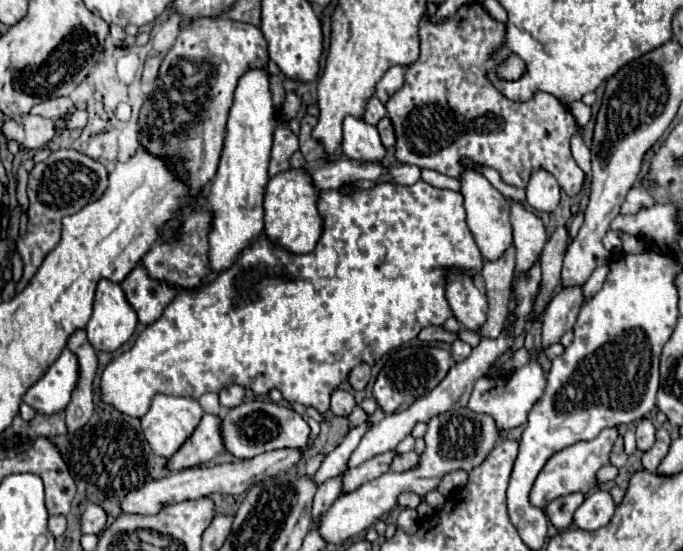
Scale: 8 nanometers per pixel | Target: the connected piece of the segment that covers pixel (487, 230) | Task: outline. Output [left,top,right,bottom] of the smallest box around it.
[460,170,514,260]

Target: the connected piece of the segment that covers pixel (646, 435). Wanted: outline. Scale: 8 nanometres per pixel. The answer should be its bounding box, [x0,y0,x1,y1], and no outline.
[636,420,656,452]

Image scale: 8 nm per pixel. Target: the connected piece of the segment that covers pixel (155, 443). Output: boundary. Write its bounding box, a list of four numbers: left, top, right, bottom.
[142,394,204,458]

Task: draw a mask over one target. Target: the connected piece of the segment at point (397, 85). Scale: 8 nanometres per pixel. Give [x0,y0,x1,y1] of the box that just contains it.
[376,66,404,104]

